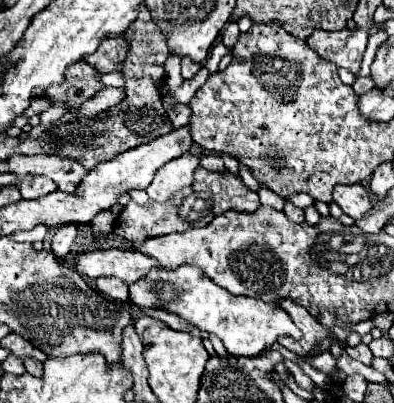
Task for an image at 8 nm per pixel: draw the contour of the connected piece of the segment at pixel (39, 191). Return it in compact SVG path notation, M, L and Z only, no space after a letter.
M33 177L33 179L21 179L19 185L23 187L23 199L35 199L43 197L47 193L53 193L57 185L49 177Z

